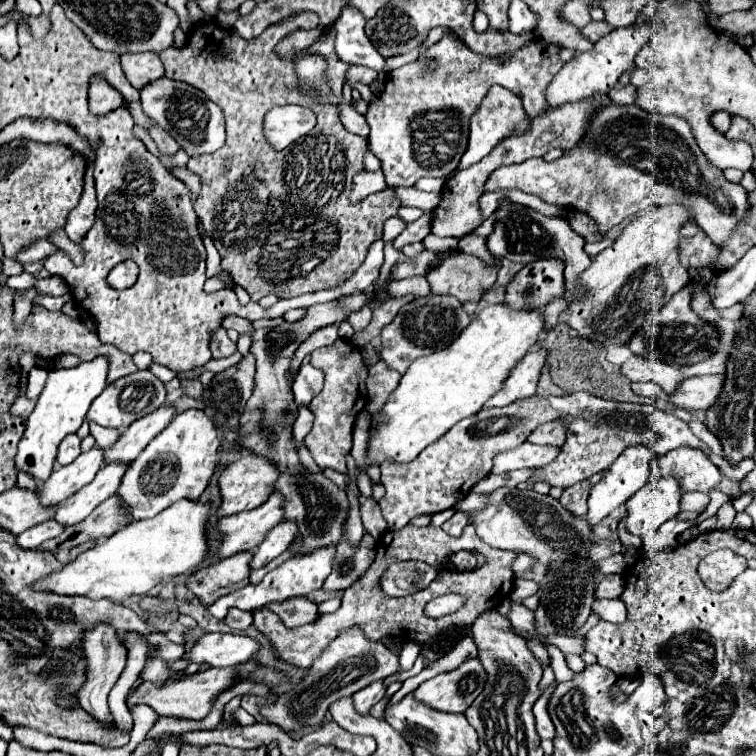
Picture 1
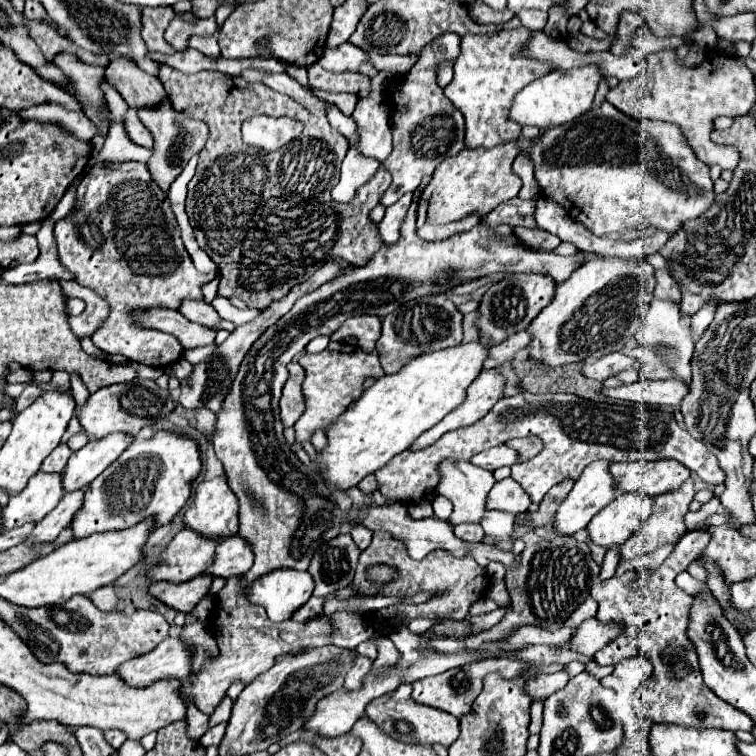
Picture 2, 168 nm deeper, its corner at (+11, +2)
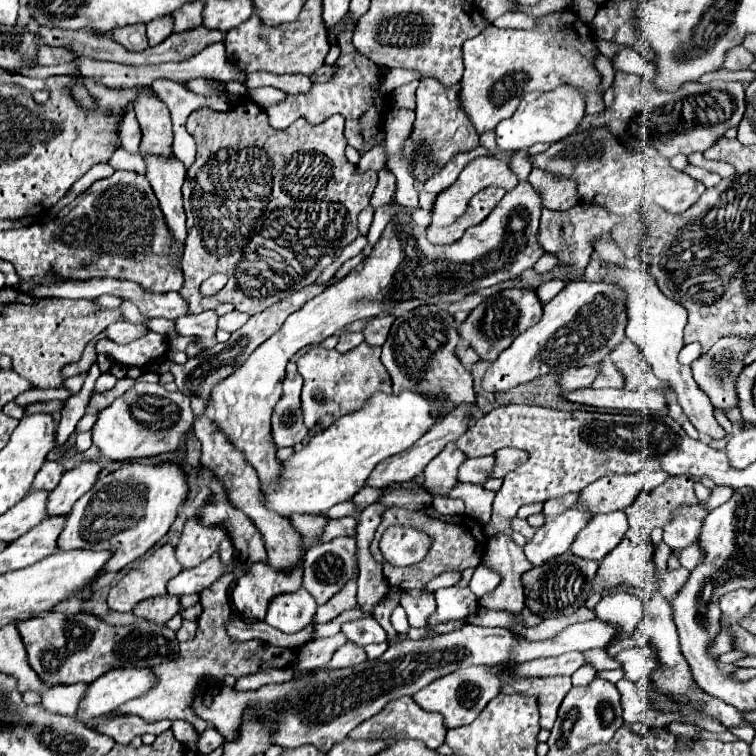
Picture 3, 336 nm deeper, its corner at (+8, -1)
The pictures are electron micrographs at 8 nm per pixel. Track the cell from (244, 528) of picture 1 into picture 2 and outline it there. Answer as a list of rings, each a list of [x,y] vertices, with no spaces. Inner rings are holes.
[[[183,529],[175,535],[175,539],[167,545],[167,549],[161,555],[161,565],[155,567],[149,577],[151,581],[173,581],[183,583],[187,579],[193,579],[201,571],[205,571],[205,563],[213,559],[213,551],[217,549],[217,543],[223,543],[225,539],[205,539],[205,535],[197,535],[197,531]]]

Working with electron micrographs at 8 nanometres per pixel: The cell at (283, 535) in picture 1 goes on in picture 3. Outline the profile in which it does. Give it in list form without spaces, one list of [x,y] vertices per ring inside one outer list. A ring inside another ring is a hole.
[[[216,556],[208,558],[196,568],[182,570],[178,576],[174,576],[166,590],[172,596],[182,596],[182,594],[200,594],[204,588],[208,588],[212,582],[216,582],[224,574],[224,568]]]

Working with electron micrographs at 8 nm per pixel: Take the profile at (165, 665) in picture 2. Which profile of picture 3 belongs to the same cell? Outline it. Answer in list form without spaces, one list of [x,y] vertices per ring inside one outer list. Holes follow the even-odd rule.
[[[118,668],[88,684],[80,700],[76,720],[88,724],[92,718],[112,712],[116,706],[146,694],[152,688],[154,674],[150,668]]]

